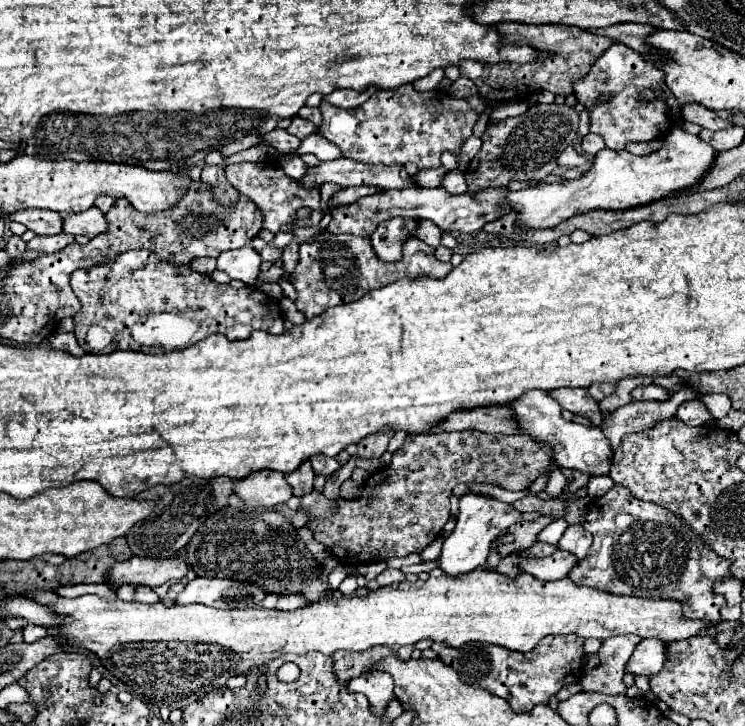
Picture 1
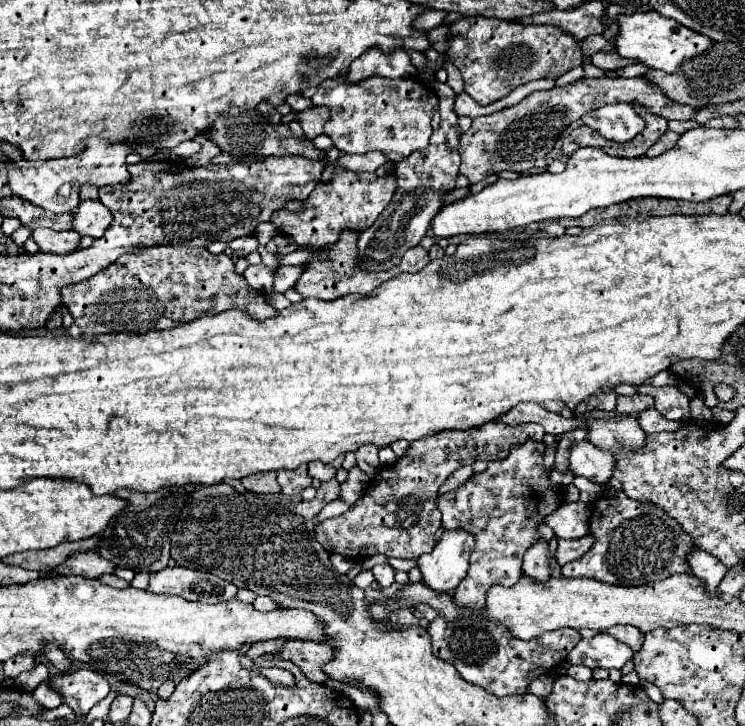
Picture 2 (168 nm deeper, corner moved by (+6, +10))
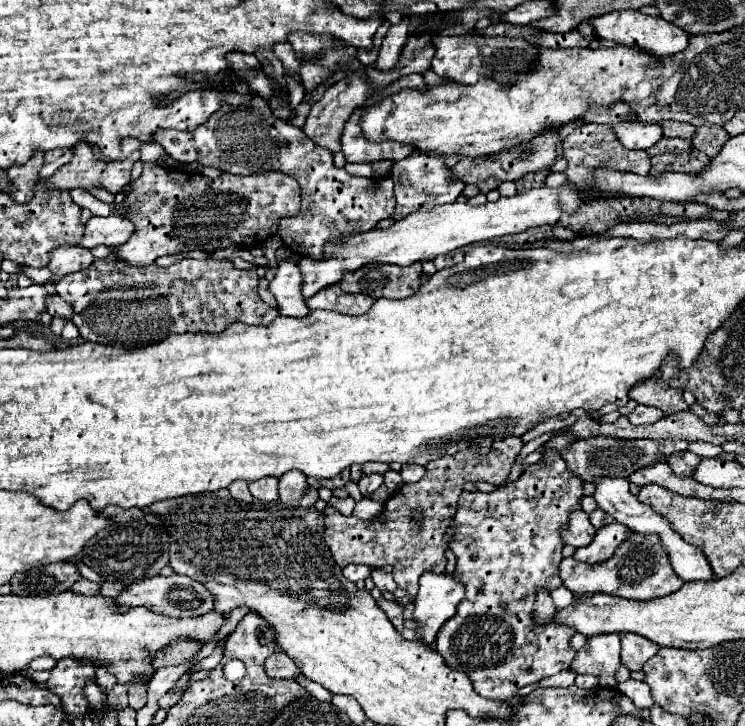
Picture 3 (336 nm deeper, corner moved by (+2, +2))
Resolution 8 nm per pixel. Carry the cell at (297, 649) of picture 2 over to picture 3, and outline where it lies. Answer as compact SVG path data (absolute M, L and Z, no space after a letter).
M272 654L268 660L266 660L266 672L268 676L272 678L296 678L296 676L302 676L300 672L300 666L288 656L288 654Z

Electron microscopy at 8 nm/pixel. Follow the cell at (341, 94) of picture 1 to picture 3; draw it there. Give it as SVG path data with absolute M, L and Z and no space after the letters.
M404 18L400 24L396 24L388 30L388 34L382 40L382 46L378 50L378 58L372 64L372 68L382 70L382 72L392 70L398 64L400 52L406 44L406 36L408 36L408 18Z

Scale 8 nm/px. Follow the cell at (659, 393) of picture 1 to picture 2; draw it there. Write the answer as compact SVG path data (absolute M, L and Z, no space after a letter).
M634 394L634 396L618 396L618 406L616 406L616 412L622 412L622 414L640 414L648 408L652 408L654 402L652 402L652 396L642 396L642 394Z

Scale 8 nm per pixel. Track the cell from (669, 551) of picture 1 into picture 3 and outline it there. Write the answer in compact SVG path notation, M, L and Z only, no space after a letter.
M632 532L628 540L624 540L616 548L614 556L608 558L606 562L582 564L572 558L564 558L560 562L560 578L562 578L562 584L574 594L606 592L606 594L630 598L630 600L660 598L660 596L676 592L684 584L684 580L676 576L658 534L640 534L640 532Z

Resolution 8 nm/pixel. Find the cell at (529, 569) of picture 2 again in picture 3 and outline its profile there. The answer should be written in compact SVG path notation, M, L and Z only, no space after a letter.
M536 590L536 602L534 602L534 616L540 618L540 624L548 622L548 618L552 618L556 606L550 598L548 590Z

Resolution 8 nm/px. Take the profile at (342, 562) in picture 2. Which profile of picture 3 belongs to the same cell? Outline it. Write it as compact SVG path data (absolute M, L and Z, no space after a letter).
M350 564L342 570L342 574L350 580L350 582L358 582L358 580L364 580L368 574L370 574L372 568L368 566L362 566L362 564Z

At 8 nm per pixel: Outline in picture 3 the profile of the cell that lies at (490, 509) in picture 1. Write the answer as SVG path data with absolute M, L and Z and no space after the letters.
M426 572L420 576L420 590L414 600L414 620L420 622L420 640L432 644L438 628L452 618L464 598L464 584L456 572Z

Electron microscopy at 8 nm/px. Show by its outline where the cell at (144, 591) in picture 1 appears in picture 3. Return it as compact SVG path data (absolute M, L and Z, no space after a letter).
M80 578L80 580L72 586L72 590L82 592L82 594L98 594L98 592L100 592L100 584L90 582L90 580L86 580L86 578Z

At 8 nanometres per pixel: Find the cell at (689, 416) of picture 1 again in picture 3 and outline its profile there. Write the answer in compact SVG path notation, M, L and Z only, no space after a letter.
M652 378L640 386L632 388L630 394L632 400L644 406L656 406L660 408L666 416L674 412L688 412L690 406L682 400L682 390L670 388L666 384L658 384L658 378Z

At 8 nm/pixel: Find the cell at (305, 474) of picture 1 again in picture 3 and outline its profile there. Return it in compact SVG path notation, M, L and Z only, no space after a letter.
M298 470L280 476L280 502L294 508L310 508L318 500L318 490L308 486L306 476Z

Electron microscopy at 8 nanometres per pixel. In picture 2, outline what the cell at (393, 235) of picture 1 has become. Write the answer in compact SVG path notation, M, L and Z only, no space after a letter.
M436 84L436 94L440 98L442 122L436 132L432 132L430 144L424 150L412 152L408 158L394 164L394 176L398 178L398 188L388 204L388 208L378 216L378 220L360 234L358 238L358 266L366 272L390 270L400 264L404 252L412 246L418 246L422 236L430 228L430 220L444 204L444 194L456 188L456 176L460 166L460 134L458 134L458 116L454 114L454 90L448 84Z

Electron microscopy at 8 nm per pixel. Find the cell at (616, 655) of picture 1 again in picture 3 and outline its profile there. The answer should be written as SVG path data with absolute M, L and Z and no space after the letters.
M622 632L622 664L628 666L630 670L640 670L648 658L652 658L660 646L646 640L644 636Z

